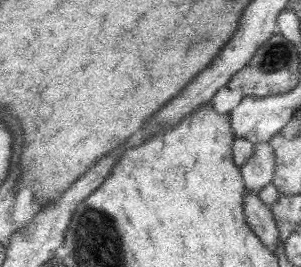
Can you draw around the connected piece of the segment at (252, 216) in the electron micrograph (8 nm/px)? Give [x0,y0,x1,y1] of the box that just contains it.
[244,193,281,251]

